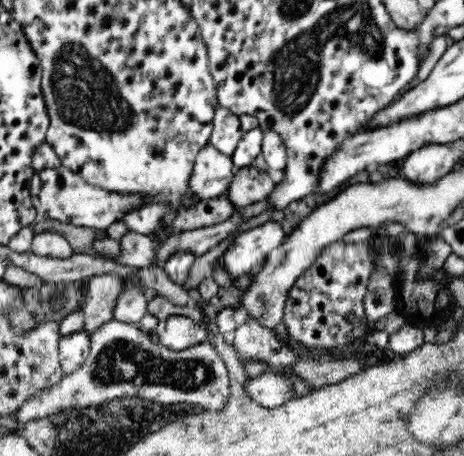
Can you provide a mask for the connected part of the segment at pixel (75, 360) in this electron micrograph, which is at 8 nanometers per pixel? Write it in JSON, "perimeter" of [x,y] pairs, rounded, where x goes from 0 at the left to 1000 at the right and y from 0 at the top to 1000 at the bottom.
{"perimeter":[[[177,719],[172,726],[134,735],[127,743],[127,785],[138,818],[172,809],[194,774],[196,735]]]}

